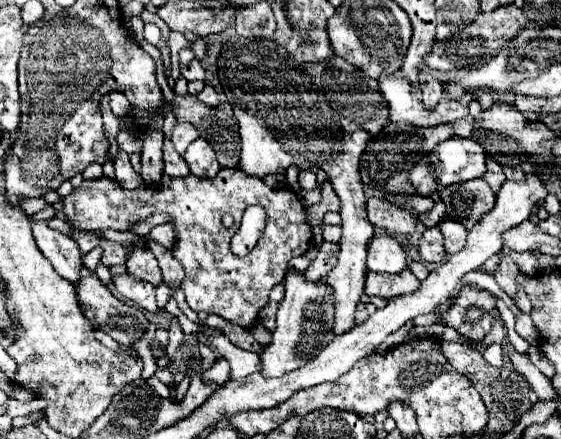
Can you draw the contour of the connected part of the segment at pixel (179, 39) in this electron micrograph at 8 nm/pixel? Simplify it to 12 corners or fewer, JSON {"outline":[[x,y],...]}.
{"outline":[[170,33],[171,77],[180,77],[179,53],[190,47],[182,33]]}

